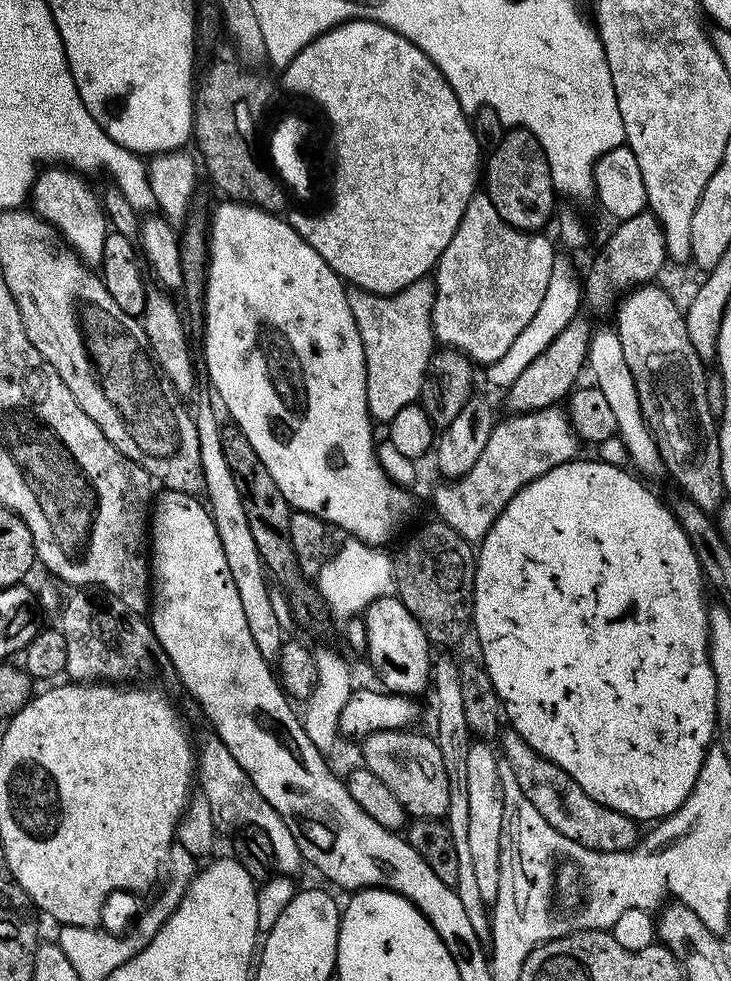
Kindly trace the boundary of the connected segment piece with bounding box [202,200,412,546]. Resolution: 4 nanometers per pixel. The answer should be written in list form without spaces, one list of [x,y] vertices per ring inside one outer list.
[[[224,200],[212,212],[210,222],[210,255],[206,265],[206,293],[204,301],[204,362],[208,366],[208,376],[212,379],[215,395],[219,403],[224,403],[226,411],[232,415],[231,423],[239,428],[242,434],[254,446],[254,454],[262,458],[262,466],[270,470],[270,478],[278,482],[278,490],[286,498],[286,502],[297,512],[309,512],[323,520],[325,525],[341,528],[349,537],[364,544],[384,546],[384,543],[400,528],[400,523],[412,512],[412,496],[407,487],[393,484],[385,476],[378,455],[378,440],[372,437],[374,421],[368,412],[366,398],[366,354],[358,326],[354,322],[354,314],[348,301],[349,289],[345,281],[322,258],[310,244],[304,240],[299,231],[296,232],[279,215],[266,212],[248,202]]]

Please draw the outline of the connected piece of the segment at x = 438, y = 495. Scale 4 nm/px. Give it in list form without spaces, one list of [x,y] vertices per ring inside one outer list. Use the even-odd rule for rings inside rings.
[[[553,406],[509,415],[509,420],[501,419],[486,442],[486,450],[474,466],[464,476],[440,482],[432,496],[439,519],[453,528],[461,538],[469,542],[479,542],[490,530],[492,523],[502,514],[502,510],[534,478],[577,459],[578,437],[568,420],[563,407]]]

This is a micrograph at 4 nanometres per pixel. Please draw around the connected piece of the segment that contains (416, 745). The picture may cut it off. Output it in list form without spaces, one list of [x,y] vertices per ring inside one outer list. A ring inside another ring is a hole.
[[[380,730],[363,739],[363,765],[386,783],[413,819],[443,819],[449,808],[449,784],[440,748],[433,737],[410,730]]]

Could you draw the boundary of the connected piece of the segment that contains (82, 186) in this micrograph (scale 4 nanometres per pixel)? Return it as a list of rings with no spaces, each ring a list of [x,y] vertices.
[[[67,166],[45,167],[32,183],[30,208],[64,237],[68,247],[81,260],[96,266],[104,258],[104,240],[110,231],[110,223],[97,190],[95,192],[80,175],[79,171]]]

